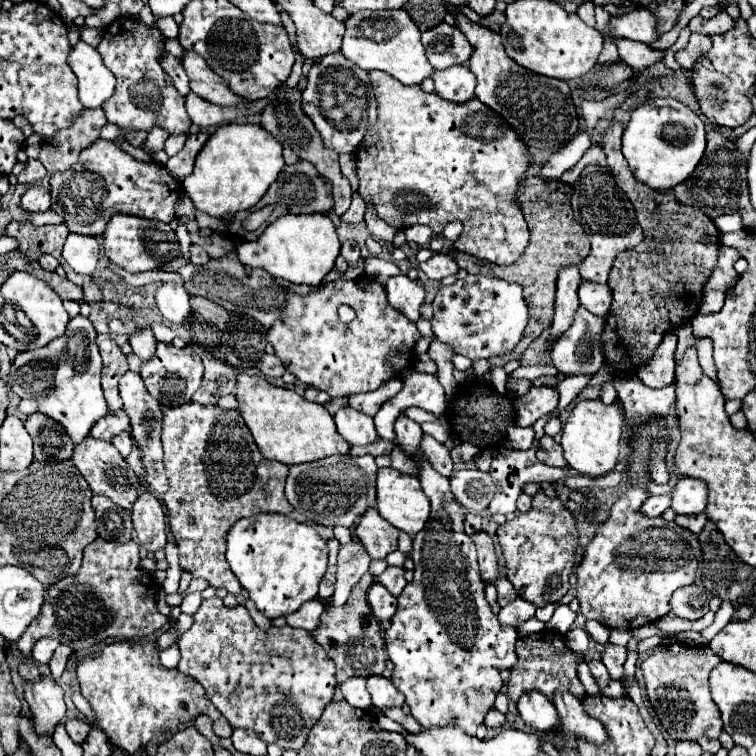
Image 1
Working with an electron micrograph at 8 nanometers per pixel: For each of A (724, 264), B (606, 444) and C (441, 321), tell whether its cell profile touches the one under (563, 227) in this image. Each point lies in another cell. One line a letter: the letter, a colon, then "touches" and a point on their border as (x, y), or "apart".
A: apart
B: apart
C: touches (524, 300)

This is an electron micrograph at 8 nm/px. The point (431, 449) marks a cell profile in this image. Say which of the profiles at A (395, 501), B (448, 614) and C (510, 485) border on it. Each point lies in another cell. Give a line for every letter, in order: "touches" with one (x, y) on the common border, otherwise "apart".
A: apart
B: touches (434, 468)
C: apart

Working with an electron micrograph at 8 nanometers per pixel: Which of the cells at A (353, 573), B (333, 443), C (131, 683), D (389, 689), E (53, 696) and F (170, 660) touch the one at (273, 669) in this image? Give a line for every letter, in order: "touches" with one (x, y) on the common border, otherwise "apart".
A: apart
B: apart
C: touches (207, 695)
D: apart
E: apart
F: touches (180, 655)

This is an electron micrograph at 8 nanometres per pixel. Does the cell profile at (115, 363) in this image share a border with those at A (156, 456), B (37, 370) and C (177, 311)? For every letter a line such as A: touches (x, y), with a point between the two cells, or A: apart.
A: touches (118, 388)
B: touches (100, 373)
C: apart

